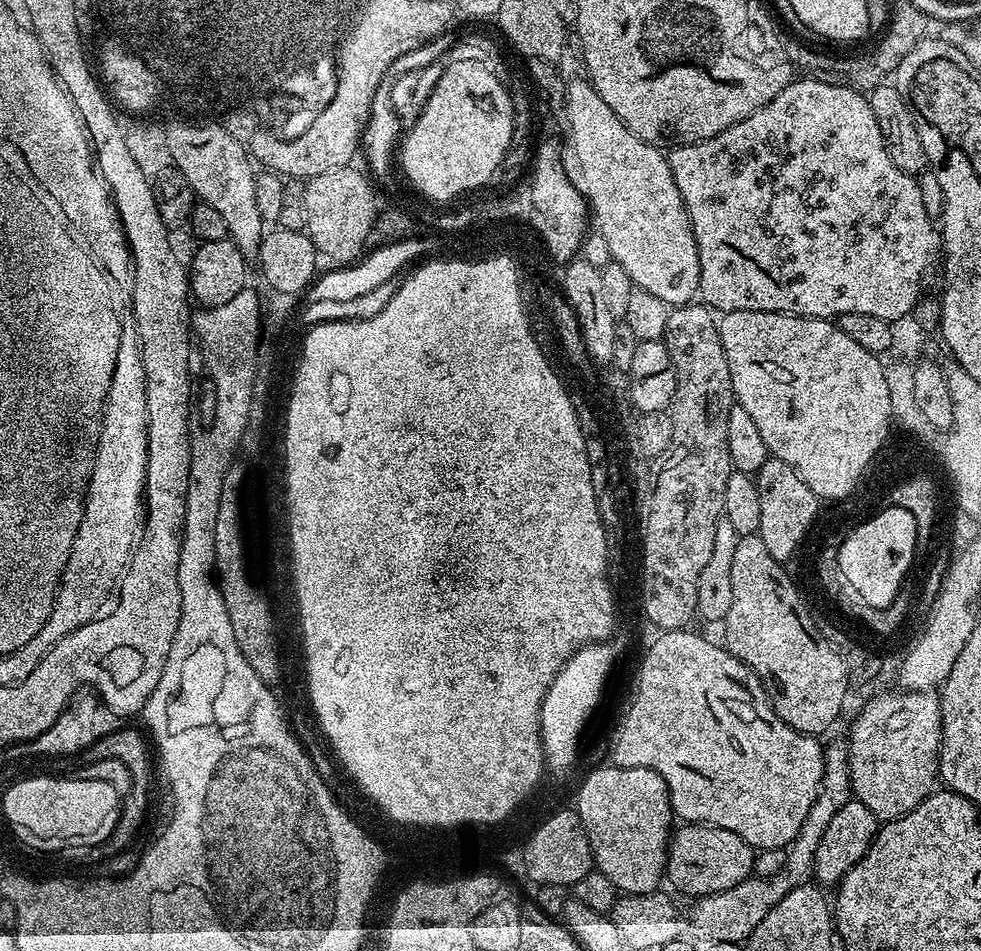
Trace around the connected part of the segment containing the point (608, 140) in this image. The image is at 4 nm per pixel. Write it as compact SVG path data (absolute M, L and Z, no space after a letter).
M587 79L569 82L568 97L562 101L562 108L570 114L566 120L566 132L572 135L572 152L580 167L578 180L591 215L596 215L595 227L606 238L612 260L620 264L626 274L630 274L635 287L650 290L650 294L662 298L662 302L669 306L693 303L700 290L698 246L694 242L690 214L682 202L682 194L678 194L667 155L657 145L635 136L620 121L618 114L614 114L614 110L602 102Z

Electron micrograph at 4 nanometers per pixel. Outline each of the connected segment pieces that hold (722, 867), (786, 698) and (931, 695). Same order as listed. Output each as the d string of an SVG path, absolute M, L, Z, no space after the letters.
M685 823L680 827L675 829L668 845L667 883L681 888L691 898L699 898L730 890L730 886L738 886L738 882L753 875L754 850L738 834L712 824Z
M758 534L741 536L737 548L734 549L734 563L730 574L734 595L730 601L730 614L726 614L722 622L722 644L730 654L734 654L734 658L738 658L746 666L750 666L754 674L758 674L782 722L786 722L794 730L805 732L807 736L819 737L820 732L826 731L839 718L840 711L846 706L843 695L844 668L836 656L832 656L832 653L808 636L806 624L802 620L800 603L792 585L788 584L784 573L777 567L779 562L759 541Z
M895 691L884 692L881 696L874 697L857 714L856 721L852 724L852 733L846 737L852 795L862 801L880 822L897 820L917 808L925 798L932 795L940 774L940 739L944 723L940 713L939 695L935 691Z

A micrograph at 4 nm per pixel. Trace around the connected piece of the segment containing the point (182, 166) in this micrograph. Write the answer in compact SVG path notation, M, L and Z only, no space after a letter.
M202 124L197 132L185 127L172 129L171 152L175 153L171 163L180 160L175 168L190 182L197 199L214 206L214 210L225 219L228 235L244 259L250 264L257 263L266 225L255 201L256 169L245 143L236 140L222 126Z

